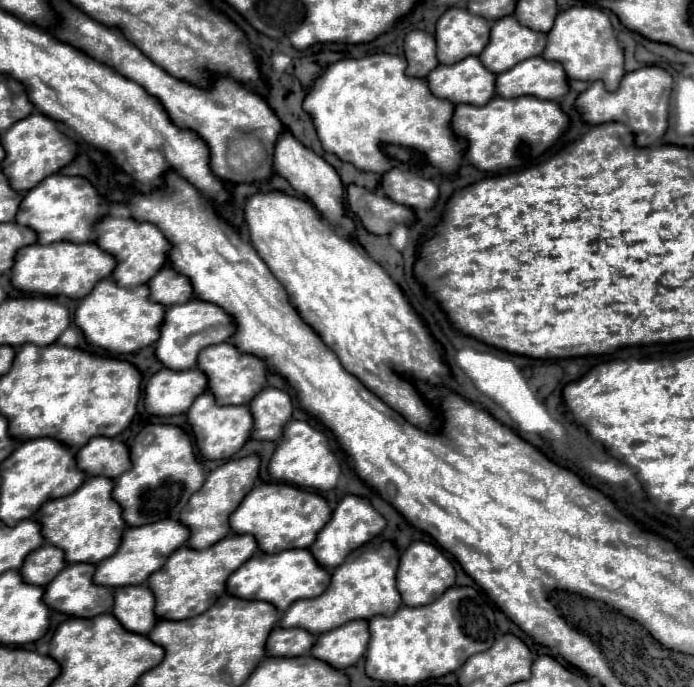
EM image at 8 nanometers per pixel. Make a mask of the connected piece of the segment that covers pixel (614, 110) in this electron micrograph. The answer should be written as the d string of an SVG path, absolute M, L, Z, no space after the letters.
M644 66L640 70L628 72L622 78L622 84L616 92L608 92L602 82L592 82L586 92L576 100L576 108L582 112L582 118L588 124L604 122L622 122L636 134L638 146L658 146L668 130L670 122L670 94L672 94L672 76L660 66Z

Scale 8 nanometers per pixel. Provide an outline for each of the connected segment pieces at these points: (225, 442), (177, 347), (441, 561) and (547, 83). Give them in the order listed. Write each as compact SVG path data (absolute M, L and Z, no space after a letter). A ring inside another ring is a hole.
M212 392L200 394L188 410L188 422L194 428L196 444L206 460L232 458L250 440L250 408L248 406L220 406Z
M192 298L186 304L168 306L160 338L156 342L156 356L162 360L162 364L166 368L172 368L172 370L196 368L198 366L198 354L208 346L228 342L234 336L236 328L238 326L236 326L232 314L228 314L226 310L222 310L220 306L216 306L212 302Z
M414 542L408 546L408 550L400 558L396 582L398 582L398 590L400 590L406 606L424 606L424 604L434 602L450 586L454 586L456 570L438 546L434 546L430 542Z
M542 56L528 58L496 78L496 94L502 98L536 96L542 100L558 100L568 90L568 78L562 66L558 62L546 62Z

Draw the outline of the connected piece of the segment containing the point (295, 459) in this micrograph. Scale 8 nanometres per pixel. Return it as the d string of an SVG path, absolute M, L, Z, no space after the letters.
M292 420L284 428L284 436L270 460L268 470L270 470L272 478L276 478L280 482L288 482L288 484L294 484L300 488L314 488L314 490L324 492L324 490L336 488L338 478L342 474L342 464L336 458L336 454L332 452L330 438L322 430L310 426L308 422Z

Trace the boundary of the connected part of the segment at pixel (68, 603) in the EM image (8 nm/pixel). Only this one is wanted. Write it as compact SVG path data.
M70 564L66 566L48 586L44 592L44 602L58 612L70 614L70 616L80 616L80 618L94 618L104 612L112 612L114 606L114 590L108 586L98 586L94 582L94 570L96 566L90 564Z

